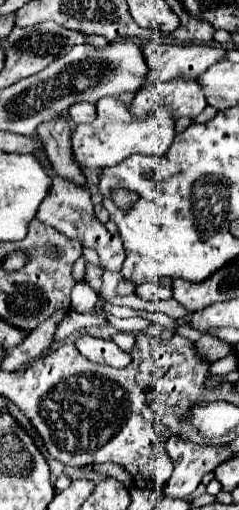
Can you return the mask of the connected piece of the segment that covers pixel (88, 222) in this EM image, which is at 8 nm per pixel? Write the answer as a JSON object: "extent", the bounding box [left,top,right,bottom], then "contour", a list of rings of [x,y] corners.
{"extent":[37,164,125,270],"contour":[[[47,164],[47,172],[53,178],[53,188],[51,194],[43,200],[43,206],[39,206],[39,214],[37,218],[49,226],[53,226],[55,230],[59,230],[61,234],[65,234],[67,238],[73,240],[81,240],[83,246],[93,248],[99,254],[99,264],[103,270],[121,270],[123,260],[125,260],[125,250],[123,250],[123,242],[117,234],[111,234],[97,218],[93,212],[93,204],[91,204],[91,194],[87,188],[75,186],[71,182],[65,182],[63,178],[59,178],[53,168]]]}

